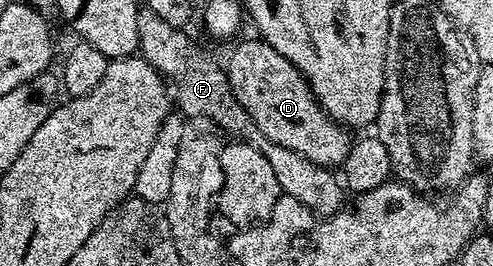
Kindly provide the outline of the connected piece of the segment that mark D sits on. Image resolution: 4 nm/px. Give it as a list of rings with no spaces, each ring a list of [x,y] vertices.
[[[252,38],[243,40],[223,63],[230,93],[249,114],[262,140],[291,149],[316,166],[336,168],[349,152],[350,132],[322,111],[308,82],[285,57],[275,53],[264,39]]]

